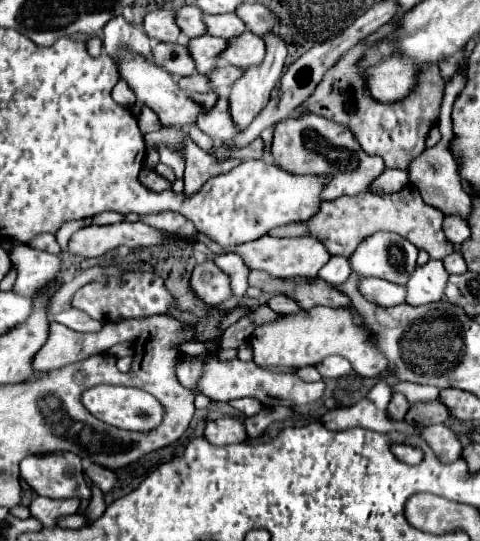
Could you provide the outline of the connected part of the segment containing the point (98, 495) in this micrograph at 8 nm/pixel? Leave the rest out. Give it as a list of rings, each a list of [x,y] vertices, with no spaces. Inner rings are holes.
[[[95,485],[91,487],[91,490],[91,502],[89,503],[86,511],[84,512],[84,515],[87,517],[88,524],[95,521],[95,519],[98,519],[106,509],[106,504],[103,499],[104,493],[99,489],[99,487],[96,487]]]

